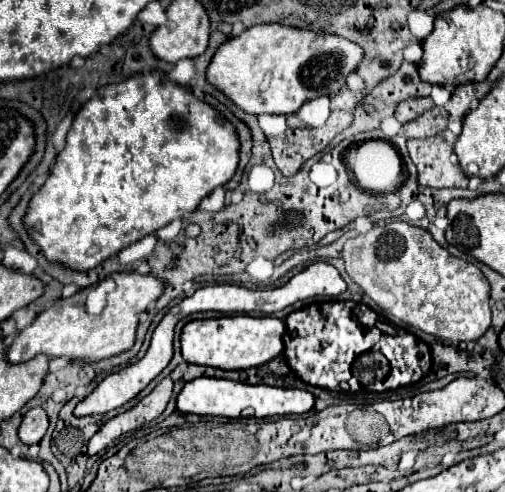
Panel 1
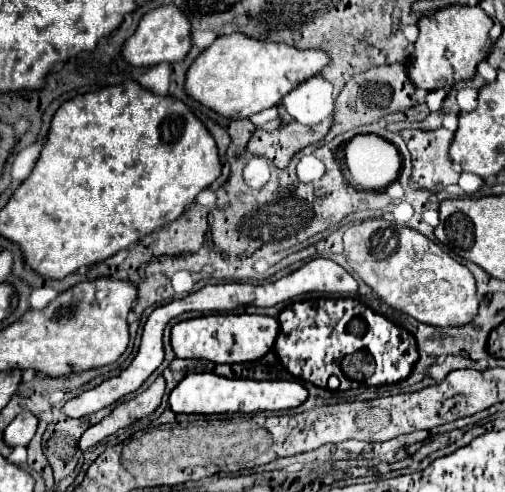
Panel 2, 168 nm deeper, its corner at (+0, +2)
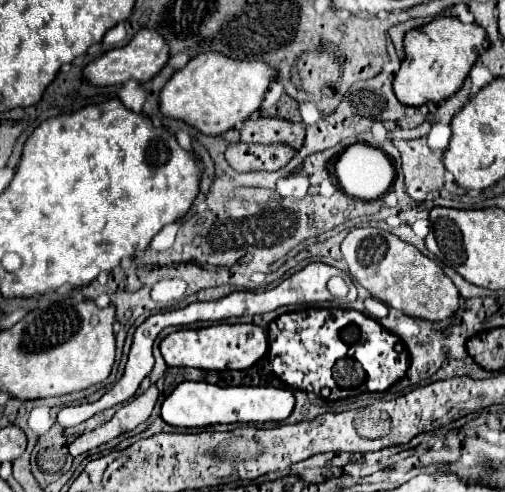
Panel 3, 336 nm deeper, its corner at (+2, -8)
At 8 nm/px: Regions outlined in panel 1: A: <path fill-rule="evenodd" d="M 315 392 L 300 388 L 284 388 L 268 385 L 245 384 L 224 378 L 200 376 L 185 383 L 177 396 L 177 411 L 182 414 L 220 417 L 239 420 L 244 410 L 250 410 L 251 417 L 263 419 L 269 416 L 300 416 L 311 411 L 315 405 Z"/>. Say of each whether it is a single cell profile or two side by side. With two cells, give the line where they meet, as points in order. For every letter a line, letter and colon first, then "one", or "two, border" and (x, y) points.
A: one

